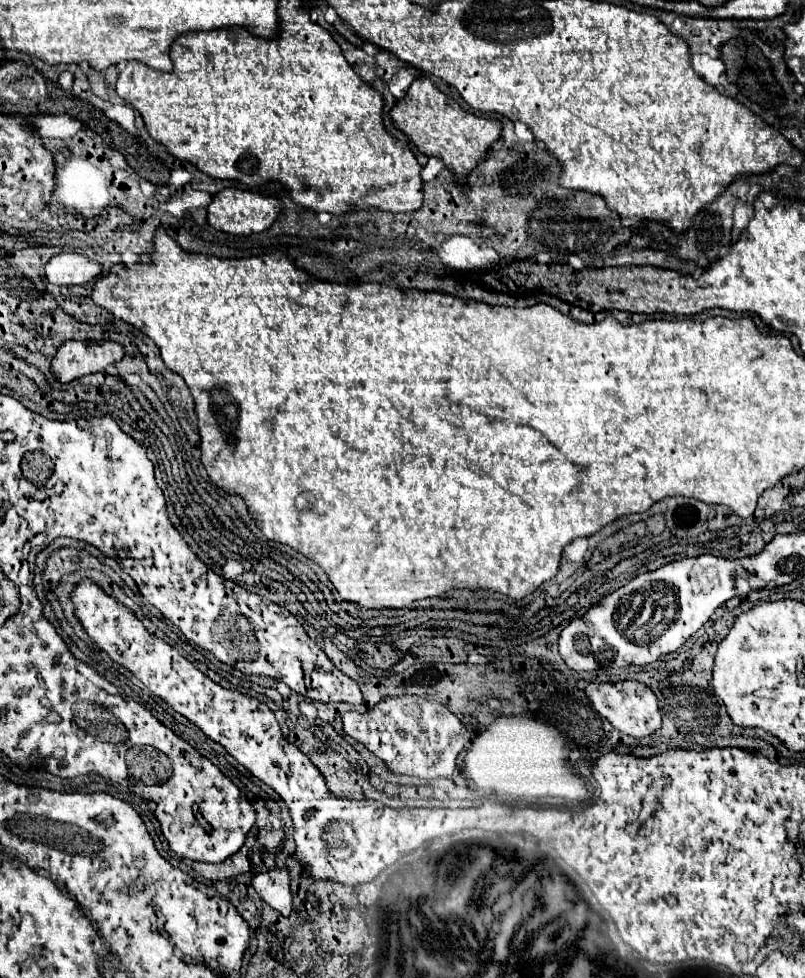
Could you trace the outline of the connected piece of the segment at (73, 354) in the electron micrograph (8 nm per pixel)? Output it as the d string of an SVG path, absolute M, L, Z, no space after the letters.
M65 341L53 357L51 369L61 383L105 371L125 355L123 345L113 341Z

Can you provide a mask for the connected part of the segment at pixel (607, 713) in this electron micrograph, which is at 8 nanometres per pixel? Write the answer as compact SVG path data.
M635 679L617 683L591 683L591 689L587 689L587 693L591 695L599 715L605 717L621 733L627 733L631 737L647 737L661 727L661 713L657 707L655 693Z

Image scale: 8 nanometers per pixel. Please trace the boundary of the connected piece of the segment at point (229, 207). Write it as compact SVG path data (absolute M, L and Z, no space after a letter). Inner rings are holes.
M221 189L217 195L213 195L211 205L207 207L207 221L211 227L231 233L231 235L251 235L261 233L269 229L277 217L281 215L281 199L275 195L249 191L249 189Z

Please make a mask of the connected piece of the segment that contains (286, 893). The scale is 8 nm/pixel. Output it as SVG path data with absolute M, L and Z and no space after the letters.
M273 869L273 871L259 873L253 877L251 885L263 897L263 901L271 905L275 911L279 911L285 917L291 913L293 895L289 889L289 873L285 869L281 871Z

